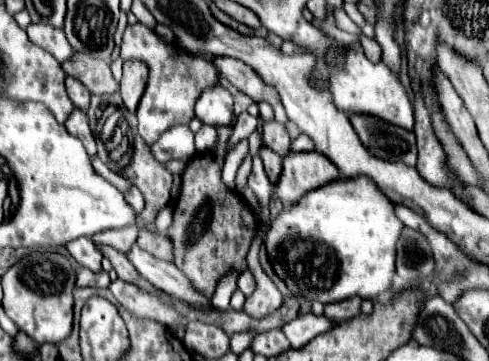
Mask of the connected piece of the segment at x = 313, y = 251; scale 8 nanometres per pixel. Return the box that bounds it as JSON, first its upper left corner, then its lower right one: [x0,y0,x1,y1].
[264,177,404,301]

